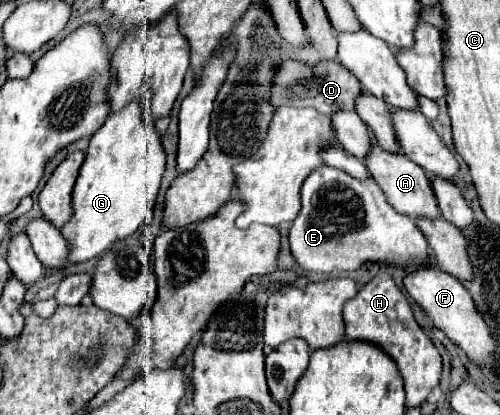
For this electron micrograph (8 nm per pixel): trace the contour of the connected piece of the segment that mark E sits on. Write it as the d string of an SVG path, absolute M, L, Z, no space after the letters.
M327 165L313 171L301 187L301 211L289 229L289 243L307 273L353 271L365 261L383 261L401 269L431 267L429 243L415 219L397 213L373 179L357 181Z

